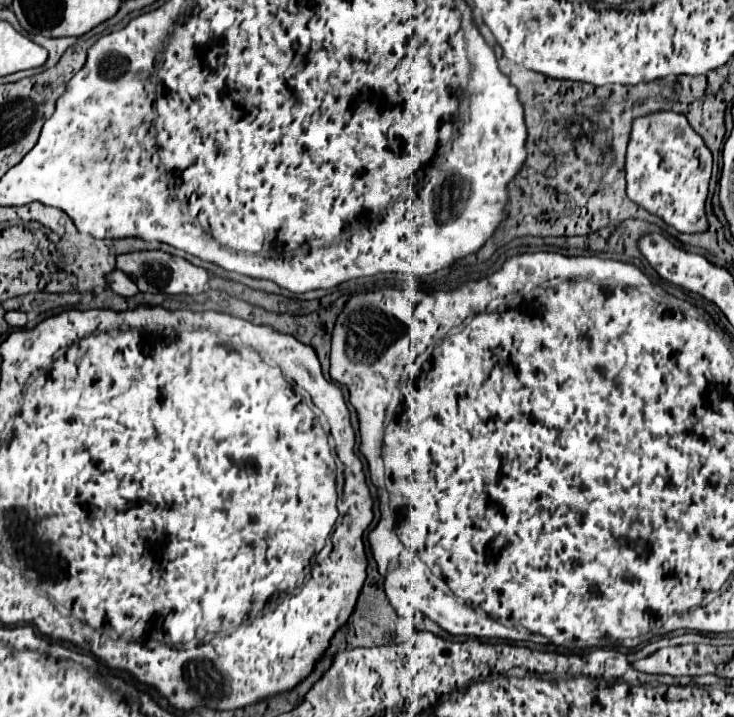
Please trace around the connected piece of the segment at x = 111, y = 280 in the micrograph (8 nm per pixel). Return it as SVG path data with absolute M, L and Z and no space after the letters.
M113 271L109 273L107 277L107 285L111 291L115 291L117 295L123 295L123 297L131 297L135 295L139 289L133 285L133 281L129 281L129 277L125 277L125 273L119 273L119 271Z

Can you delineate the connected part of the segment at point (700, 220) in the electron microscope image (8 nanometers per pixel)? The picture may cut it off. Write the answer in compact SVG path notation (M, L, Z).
M655 111L637 117L627 143L627 197L681 233L705 231L705 199L711 165L711 151L691 129L685 115Z

